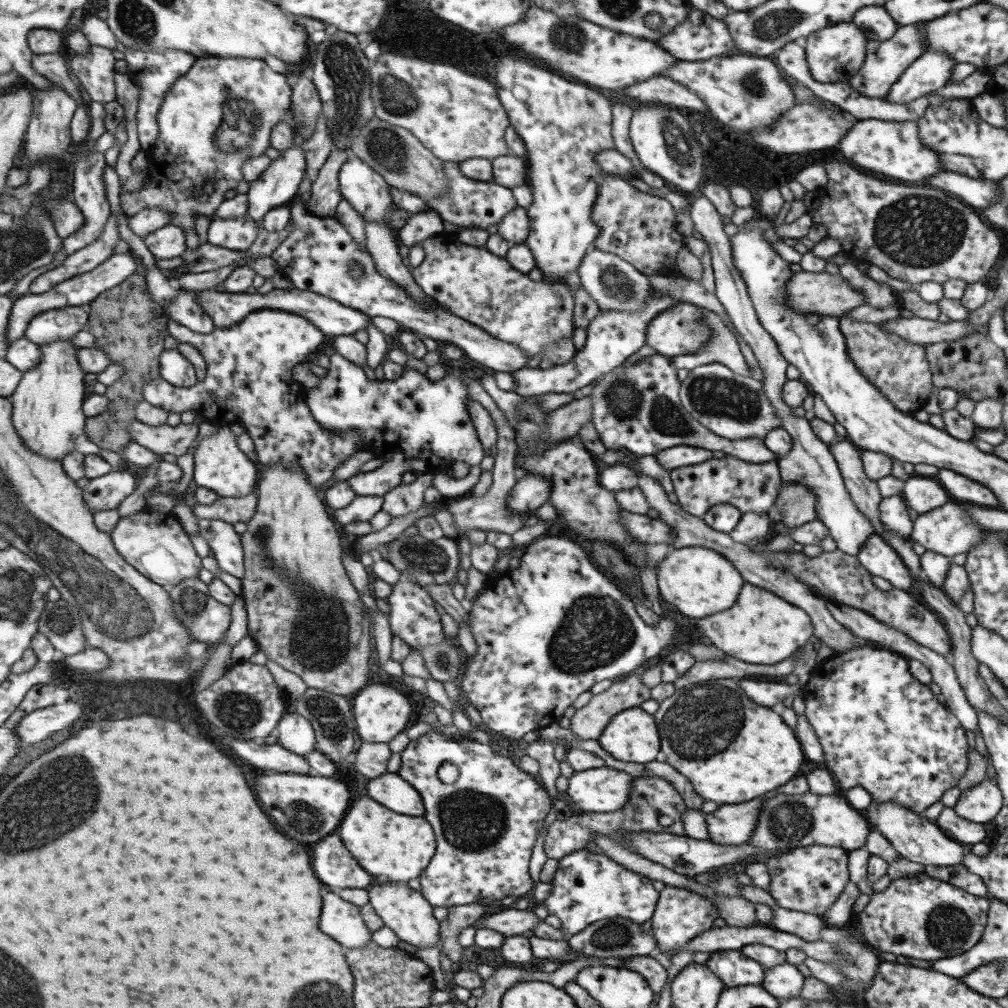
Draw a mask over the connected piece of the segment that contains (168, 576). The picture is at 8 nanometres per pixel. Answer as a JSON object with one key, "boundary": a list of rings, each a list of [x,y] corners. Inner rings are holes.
{"boundary":[[[146,506],[133,516],[121,517],[119,525],[115,526],[115,531],[110,535],[125,561],[163,587],[197,578],[203,568],[202,557],[197,554],[190,535],[183,529],[173,511],[161,512]]]}

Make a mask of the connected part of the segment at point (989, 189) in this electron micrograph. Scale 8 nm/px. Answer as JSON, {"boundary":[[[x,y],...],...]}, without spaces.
{"boundary":[[[939,171],[921,182],[921,185],[951,192],[951,194],[959,196],[961,200],[965,200],[967,204],[984,209],[998,198],[997,190],[999,188],[995,182],[997,181],[985,180],[983,182],[983,180],[974,180],[955,172]]]}

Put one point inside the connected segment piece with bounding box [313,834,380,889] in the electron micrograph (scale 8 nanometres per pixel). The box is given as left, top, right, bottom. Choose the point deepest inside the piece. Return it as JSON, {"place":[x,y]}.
{"place":[334,864]}

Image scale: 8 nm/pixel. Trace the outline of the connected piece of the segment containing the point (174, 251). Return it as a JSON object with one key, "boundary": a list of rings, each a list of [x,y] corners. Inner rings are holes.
{"boundary":[[[174,224],[144,236],[142,244],[149,247],[156,258],[163,260],[181,257],[182,253],[188,249],[186,231]]]}

